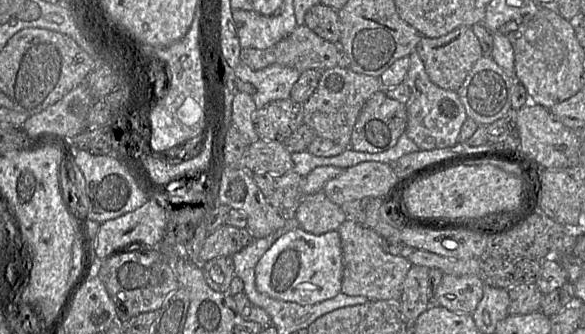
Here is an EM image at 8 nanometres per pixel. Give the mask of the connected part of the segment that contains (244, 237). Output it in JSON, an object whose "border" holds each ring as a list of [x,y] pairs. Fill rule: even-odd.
{"border":[[[224,224],[205,239],[200,258],[202,261],[209,261],[216,257],[232,256],[254,239],[247,228],[236,228]]]}

